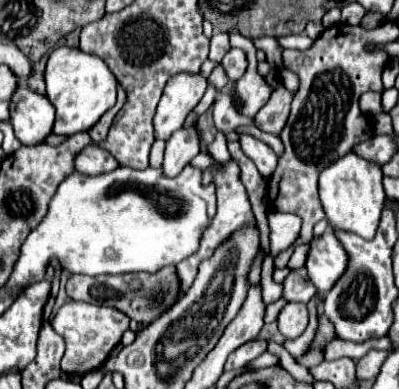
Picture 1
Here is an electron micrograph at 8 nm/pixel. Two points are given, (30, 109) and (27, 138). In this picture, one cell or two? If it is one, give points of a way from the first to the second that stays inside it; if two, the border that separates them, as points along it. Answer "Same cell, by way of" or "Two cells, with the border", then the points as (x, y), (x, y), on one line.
Same cell, by way of (35, 128)

